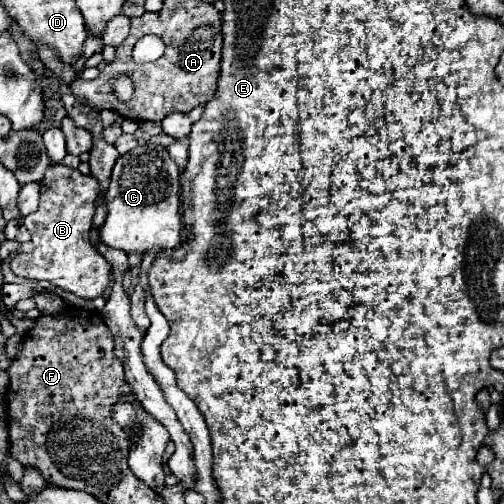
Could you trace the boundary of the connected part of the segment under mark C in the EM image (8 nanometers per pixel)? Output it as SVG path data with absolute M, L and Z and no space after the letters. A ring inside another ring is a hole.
M136 146L114 164L110 188L106 194L108 218L100 228L102 242L124 250L126 254L144 254L150 250L174 250L182 244L180 218L180 172L170 154L158 146Z

